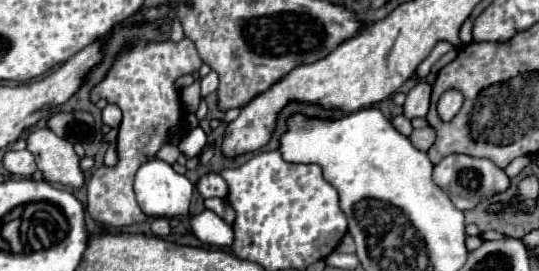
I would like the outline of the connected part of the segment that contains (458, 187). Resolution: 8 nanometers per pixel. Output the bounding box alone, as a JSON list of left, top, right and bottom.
[432,153,510,211]

